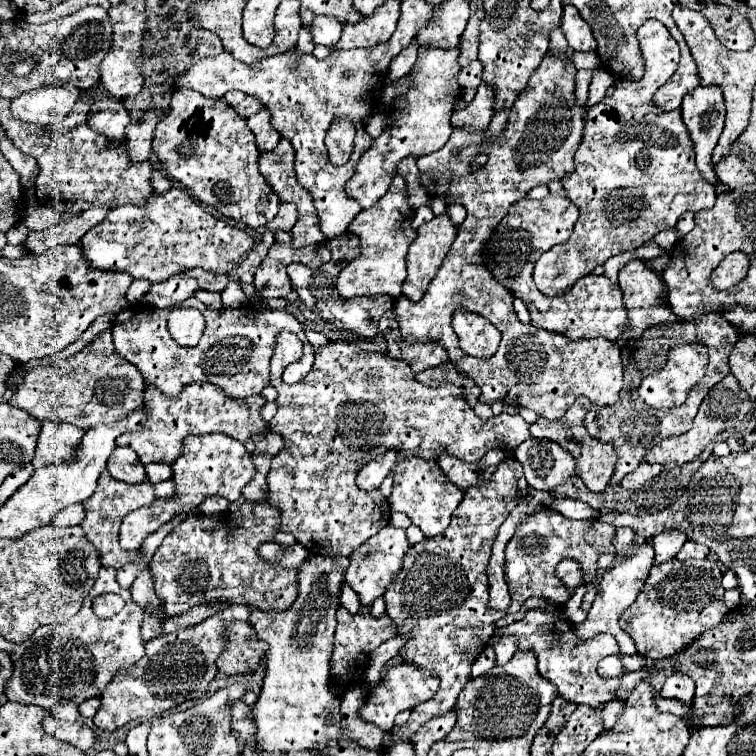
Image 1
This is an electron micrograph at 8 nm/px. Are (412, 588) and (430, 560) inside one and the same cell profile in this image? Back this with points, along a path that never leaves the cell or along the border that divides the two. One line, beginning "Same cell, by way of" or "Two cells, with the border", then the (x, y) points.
Same cell, by way of (424, 575)

